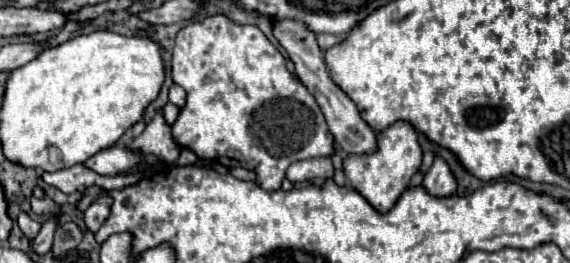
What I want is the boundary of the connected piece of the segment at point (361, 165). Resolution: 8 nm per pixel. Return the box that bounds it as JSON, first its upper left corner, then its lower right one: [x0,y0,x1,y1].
[343,121,423,215]

